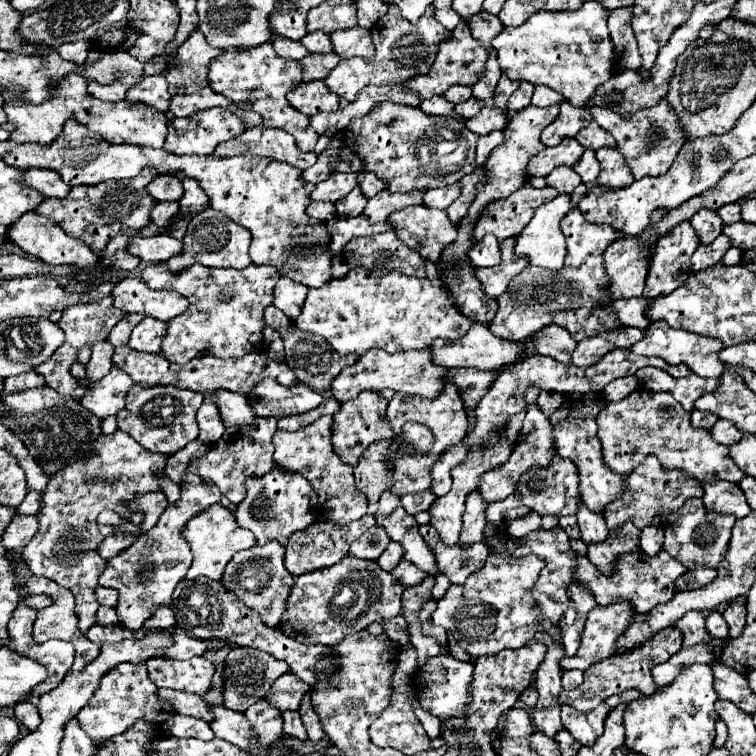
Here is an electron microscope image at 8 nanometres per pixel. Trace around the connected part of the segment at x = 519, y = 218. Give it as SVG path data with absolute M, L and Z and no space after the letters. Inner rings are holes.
M525 182L525 186L521 186L511 196L493 200L483 208L473 230L473 240L481 240L489 232L495 234L499 242L509 236L517 236L533 218L535 208L553 200L557 194L559 192L555 188L537 190Z

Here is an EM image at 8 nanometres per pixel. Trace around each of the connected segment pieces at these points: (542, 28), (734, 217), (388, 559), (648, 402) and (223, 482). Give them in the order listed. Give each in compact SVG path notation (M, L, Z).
M585 2L577 12L537 12L525 24L515 28L503 28L499 36L493 38L493 48L497 50L497 60L501 70L513 80L527 80L531 84L543 84L553 88L571 106L583 106L595 88L609 80L615 60L615 46L607 30L609 12L597 2Z
M727 204L725 208L719 208L717 214L721 216L723 224L733 224L741 220L741 206L739 204Z
M389 542L389 546L385 548L385 552L379 556L377 564L379 564L381 568L385 568L387 572L393 572L393 568L397 568L399 560L401 560L401 544Z
M645 388L635 390L621 402L609 402L597 416L599 440L603 446L605 464L619 474L631 474L649 454L655 454L663 468L685 470L689 478L699 482L729 480L739 484L743 478L741 468L729 456L729 448L715 442L705 428L691 426L691 414L673 400L667 392L649 392Z
M259 418L257 428L227 428L225 436L209 448L209 452L189 464L189 472L201 476L201 480L209 486L217 486L223 496L227 496L233 504L239 504L245 498L245 480L267 474L273 464L275 446L271 442L277 430L277 420Z

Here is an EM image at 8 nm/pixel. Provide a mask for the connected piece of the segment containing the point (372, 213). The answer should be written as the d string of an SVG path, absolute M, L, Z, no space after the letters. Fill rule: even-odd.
M417 190L417 192L379 192L377 196L369 198L367 206L365 206L365 216L369 216L369 220L373 222L385 222L387 216L391 212L397 212L397 210L403 210L407 206L415 206L415 204L423 204L423 194L425 190Z

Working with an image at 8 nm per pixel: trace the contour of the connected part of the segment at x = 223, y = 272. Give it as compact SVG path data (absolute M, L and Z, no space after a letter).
M149 264L143 270L143 282L149 288L173 290L189 300L187 312L167 322L161 354L173 364L187 364L203 350L217 358L241 358L251 352L263 352L263 310L273 304L277 280L279 272L273 266L251 264L243 270L233 270L193 264L173 274L165 264Z

